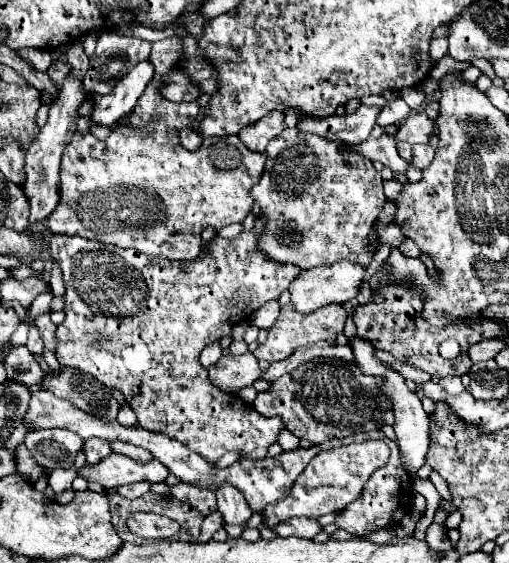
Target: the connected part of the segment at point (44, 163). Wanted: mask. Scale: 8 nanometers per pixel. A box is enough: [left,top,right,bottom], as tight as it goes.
[23,44,89,222]

